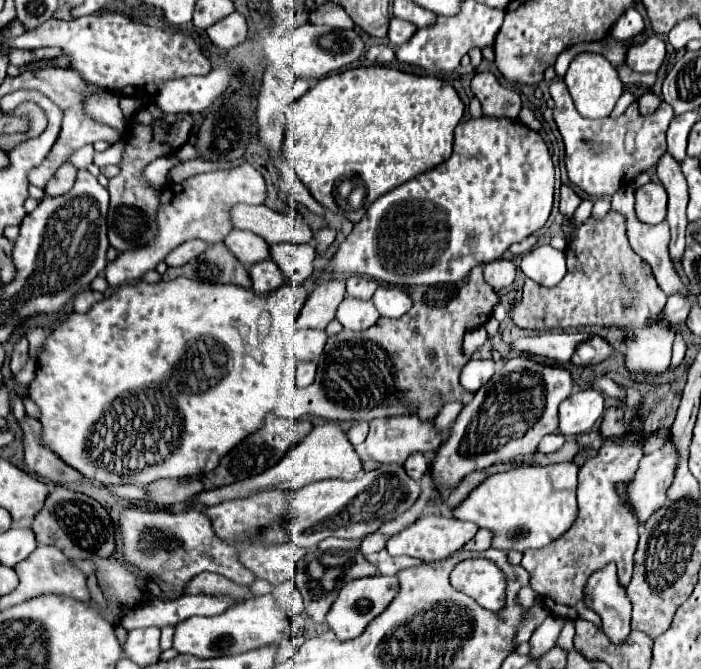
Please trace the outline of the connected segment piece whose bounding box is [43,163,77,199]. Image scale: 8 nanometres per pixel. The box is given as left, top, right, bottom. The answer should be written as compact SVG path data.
M63 163L57 169L57 173L49 179L49 183L43 189L45 199L59 197L59 195L65 195L65 193L71 191L71 187L73 187L73 173L71 171L77 171L77 169L73 165L69 165L69 163Z

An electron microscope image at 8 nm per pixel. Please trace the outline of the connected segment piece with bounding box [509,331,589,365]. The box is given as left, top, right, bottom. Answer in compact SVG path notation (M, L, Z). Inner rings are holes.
M541 333L541 335L527 335L527 337L519 337L515 339L509 349L517 355L527 353L531 357L547 357L555 363L569 363L571 355L575 353L575 347L589 339L587 333Z

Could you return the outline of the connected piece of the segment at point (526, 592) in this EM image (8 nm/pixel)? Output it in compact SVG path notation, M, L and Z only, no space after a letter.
M523 587L523 589L517 593L517 603L519 603L521 607L533 607L535 601L537 601L537 595L535 595L535 591L533 591L531 587Z

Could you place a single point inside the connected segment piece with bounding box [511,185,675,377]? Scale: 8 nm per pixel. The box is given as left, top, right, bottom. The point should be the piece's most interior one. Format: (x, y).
(607, 284)

